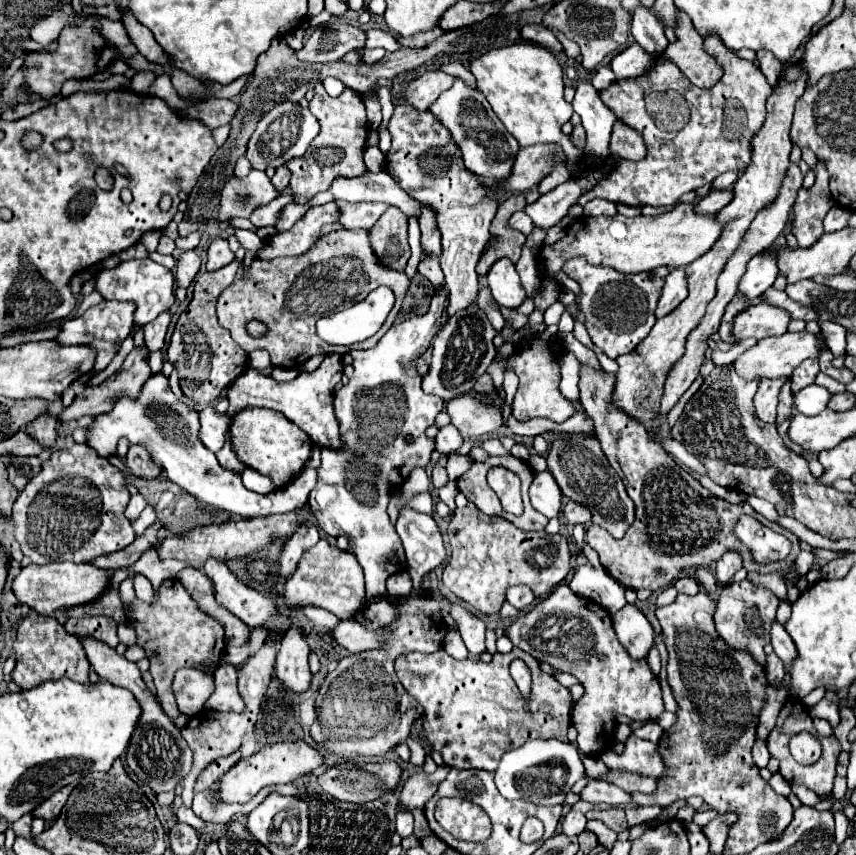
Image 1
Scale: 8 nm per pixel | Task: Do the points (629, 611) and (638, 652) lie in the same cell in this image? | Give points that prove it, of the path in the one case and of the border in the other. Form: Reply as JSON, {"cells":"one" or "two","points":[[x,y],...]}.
{"cells":"one","points":[[643,638]]}

